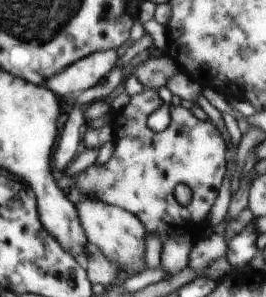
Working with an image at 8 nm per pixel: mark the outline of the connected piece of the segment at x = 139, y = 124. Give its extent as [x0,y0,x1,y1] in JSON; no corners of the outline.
[78,88,228,244]

